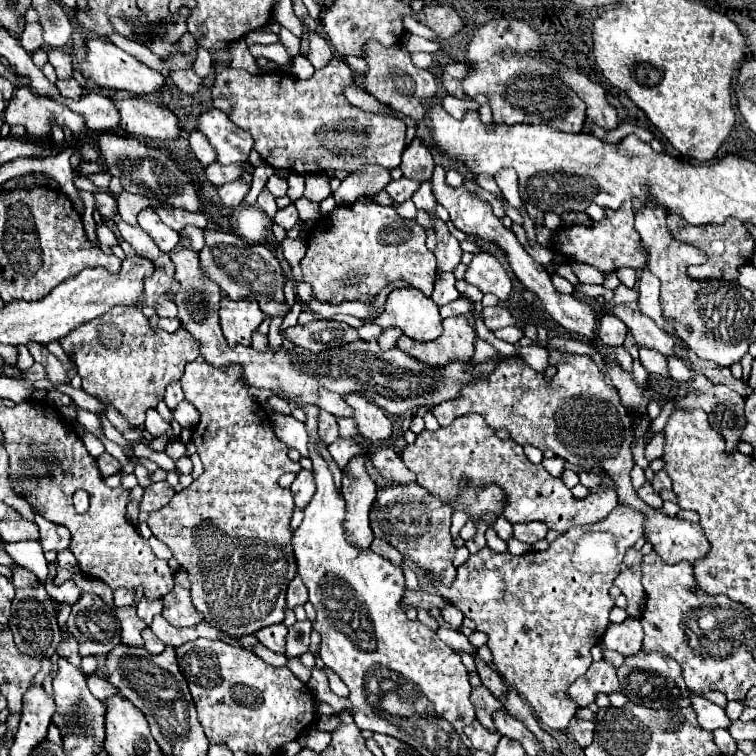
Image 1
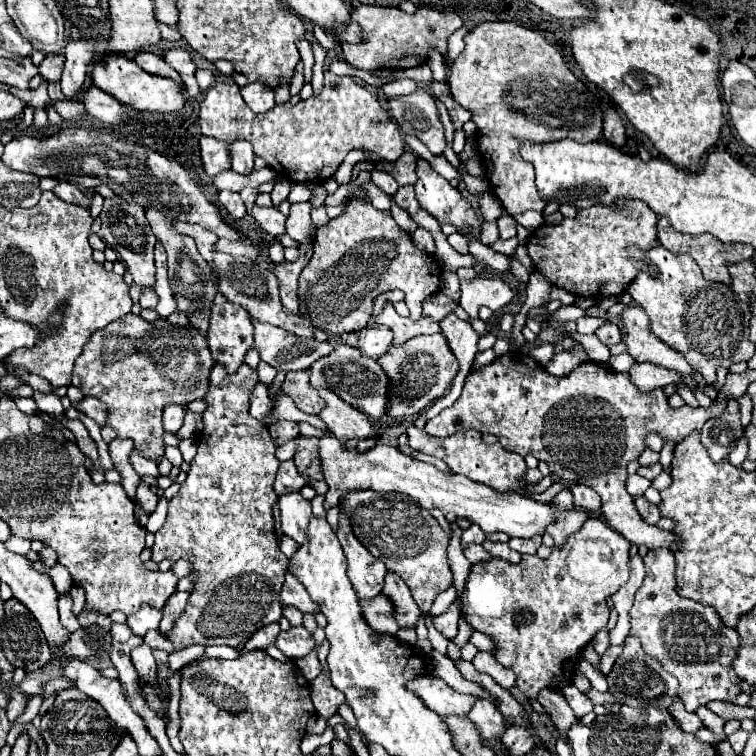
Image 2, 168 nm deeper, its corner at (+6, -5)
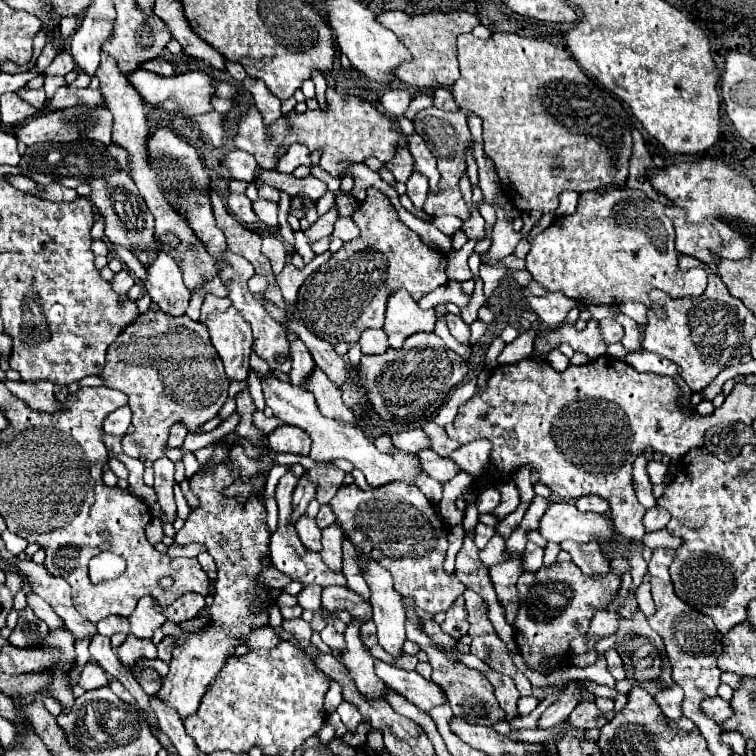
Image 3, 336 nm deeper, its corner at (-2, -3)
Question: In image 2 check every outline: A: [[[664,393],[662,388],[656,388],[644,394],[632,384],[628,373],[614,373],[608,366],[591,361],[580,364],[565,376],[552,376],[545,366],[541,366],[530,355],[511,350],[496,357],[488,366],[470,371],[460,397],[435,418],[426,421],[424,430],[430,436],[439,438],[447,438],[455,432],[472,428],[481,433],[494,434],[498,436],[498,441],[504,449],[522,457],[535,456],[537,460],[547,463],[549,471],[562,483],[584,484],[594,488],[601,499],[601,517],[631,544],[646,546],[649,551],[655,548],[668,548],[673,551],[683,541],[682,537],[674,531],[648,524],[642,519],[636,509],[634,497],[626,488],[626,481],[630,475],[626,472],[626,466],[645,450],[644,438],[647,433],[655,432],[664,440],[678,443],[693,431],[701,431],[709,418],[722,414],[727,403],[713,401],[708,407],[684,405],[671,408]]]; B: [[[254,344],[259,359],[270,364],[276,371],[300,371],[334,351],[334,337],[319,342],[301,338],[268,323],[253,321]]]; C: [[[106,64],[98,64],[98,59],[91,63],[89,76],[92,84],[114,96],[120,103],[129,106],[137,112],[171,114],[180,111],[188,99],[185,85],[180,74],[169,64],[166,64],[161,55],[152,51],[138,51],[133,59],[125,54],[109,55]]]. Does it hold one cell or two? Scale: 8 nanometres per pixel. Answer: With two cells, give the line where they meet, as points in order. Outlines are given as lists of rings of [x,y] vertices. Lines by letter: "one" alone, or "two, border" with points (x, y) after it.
A: one
B: one
C: two, border (133, 59), (145, 71), (169, 77), (183, 88)

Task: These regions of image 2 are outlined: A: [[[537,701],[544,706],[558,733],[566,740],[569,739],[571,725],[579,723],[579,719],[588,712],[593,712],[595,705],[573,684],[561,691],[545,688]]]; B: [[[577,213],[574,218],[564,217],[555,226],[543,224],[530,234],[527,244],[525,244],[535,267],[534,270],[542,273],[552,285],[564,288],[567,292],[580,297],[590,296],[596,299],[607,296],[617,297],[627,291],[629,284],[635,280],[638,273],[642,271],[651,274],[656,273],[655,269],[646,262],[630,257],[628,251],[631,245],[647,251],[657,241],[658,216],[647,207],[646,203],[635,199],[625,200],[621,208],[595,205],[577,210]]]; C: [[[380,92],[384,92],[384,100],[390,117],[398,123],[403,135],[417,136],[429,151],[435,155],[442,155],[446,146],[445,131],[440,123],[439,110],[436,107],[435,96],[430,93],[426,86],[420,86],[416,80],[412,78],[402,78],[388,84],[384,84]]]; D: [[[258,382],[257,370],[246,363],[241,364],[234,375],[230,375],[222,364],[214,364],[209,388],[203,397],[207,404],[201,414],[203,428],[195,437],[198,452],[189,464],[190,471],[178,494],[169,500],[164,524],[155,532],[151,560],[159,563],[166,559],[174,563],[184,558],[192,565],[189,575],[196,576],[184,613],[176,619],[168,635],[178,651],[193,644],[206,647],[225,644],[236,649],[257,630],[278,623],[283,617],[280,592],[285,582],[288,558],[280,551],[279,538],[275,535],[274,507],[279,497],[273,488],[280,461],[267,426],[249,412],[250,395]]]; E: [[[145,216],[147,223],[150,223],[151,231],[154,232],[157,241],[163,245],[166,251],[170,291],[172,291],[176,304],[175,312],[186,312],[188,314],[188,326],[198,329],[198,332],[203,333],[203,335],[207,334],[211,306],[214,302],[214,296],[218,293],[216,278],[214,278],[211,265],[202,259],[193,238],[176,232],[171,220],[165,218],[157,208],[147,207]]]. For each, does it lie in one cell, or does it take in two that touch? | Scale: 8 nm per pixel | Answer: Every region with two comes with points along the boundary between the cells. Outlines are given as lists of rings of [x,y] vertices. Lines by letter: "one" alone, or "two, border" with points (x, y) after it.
A: two, border (561, 691), (567, 704), (578, 719)
B: one
C: two, border (420, 86), (407, 94), (390, 97), (385, 100)
D: one
E: one

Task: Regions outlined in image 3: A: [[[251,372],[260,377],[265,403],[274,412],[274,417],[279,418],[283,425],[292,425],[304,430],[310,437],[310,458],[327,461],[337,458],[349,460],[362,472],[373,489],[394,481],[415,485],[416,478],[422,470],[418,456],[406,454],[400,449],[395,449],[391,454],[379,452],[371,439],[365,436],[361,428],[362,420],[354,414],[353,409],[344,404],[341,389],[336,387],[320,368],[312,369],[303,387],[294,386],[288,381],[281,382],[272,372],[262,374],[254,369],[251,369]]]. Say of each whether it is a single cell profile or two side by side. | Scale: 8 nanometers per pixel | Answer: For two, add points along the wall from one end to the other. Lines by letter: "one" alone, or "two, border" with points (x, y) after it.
A: two, border (303, 386), (314, 397), (317, 407), (324, 415), (343, 422), (350, 421), (360, 427)

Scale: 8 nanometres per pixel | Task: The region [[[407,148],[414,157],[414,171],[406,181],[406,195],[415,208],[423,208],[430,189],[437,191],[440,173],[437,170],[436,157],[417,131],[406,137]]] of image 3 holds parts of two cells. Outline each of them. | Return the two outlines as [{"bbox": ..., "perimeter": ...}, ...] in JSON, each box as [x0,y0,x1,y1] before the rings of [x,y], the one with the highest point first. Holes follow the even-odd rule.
[{"bbox":[406,131,440,191],"perimeter":[[[417,131],[409,134],[406,137],[406,142],[408,150],[414,157],[414,171],[418,171],[418,173],[428,177],[429,188],[437,191],[440,173],[437,170],[436,157],[430,152],[426,142],[420,137],[420,134],[417,134]]]},{"bbox":[406,171,431,208],"perimeter":[[[413,171],[410,178],[406,181],[406,195],[414,203],[415,208],[423,208],[423,204],[426,201],[427,194],[431,188],[429,188],[428,177],[424,176],[418,171]]]}]

